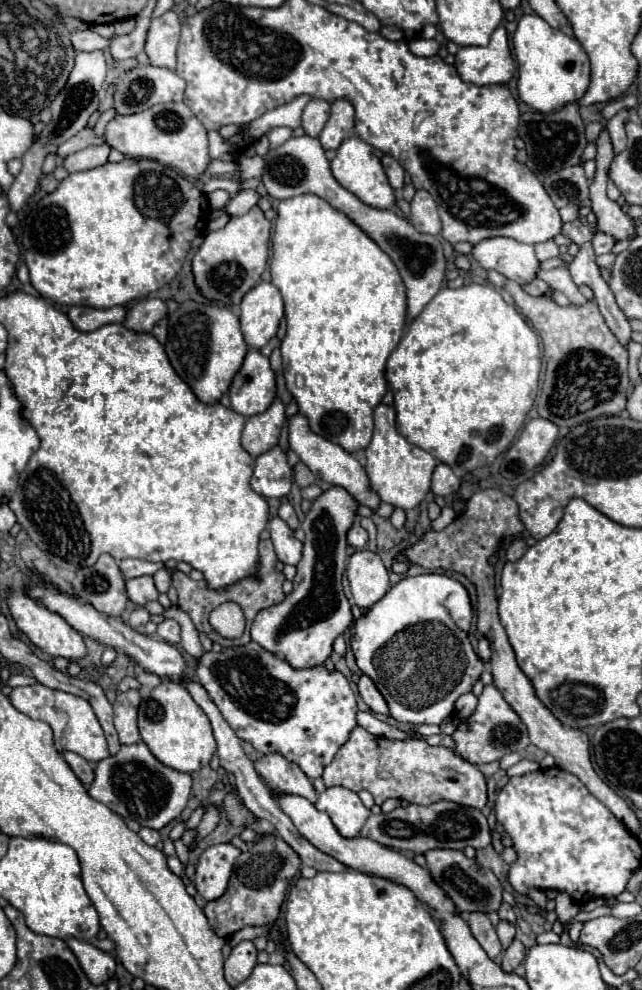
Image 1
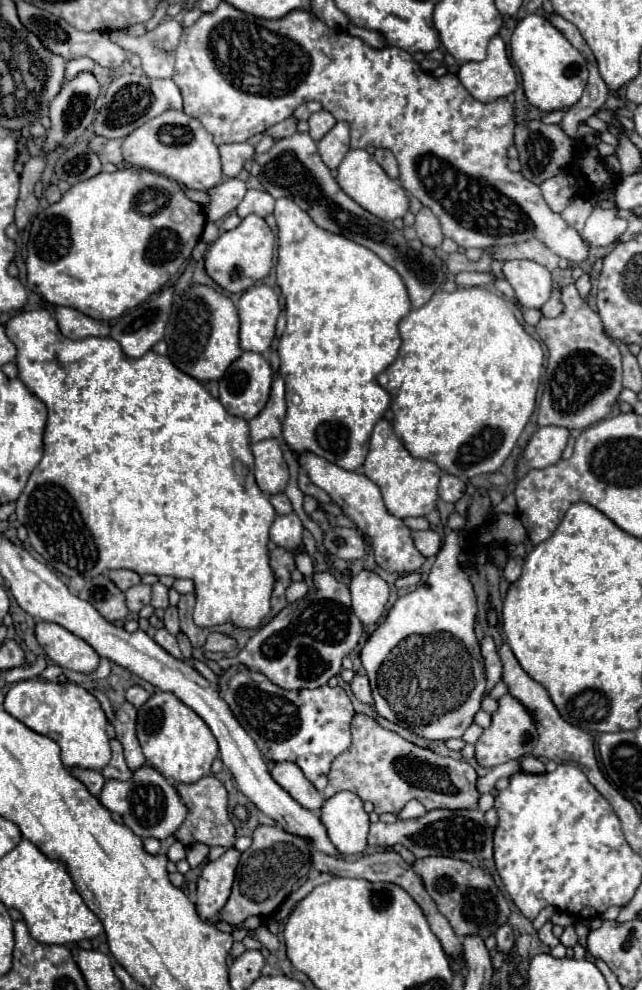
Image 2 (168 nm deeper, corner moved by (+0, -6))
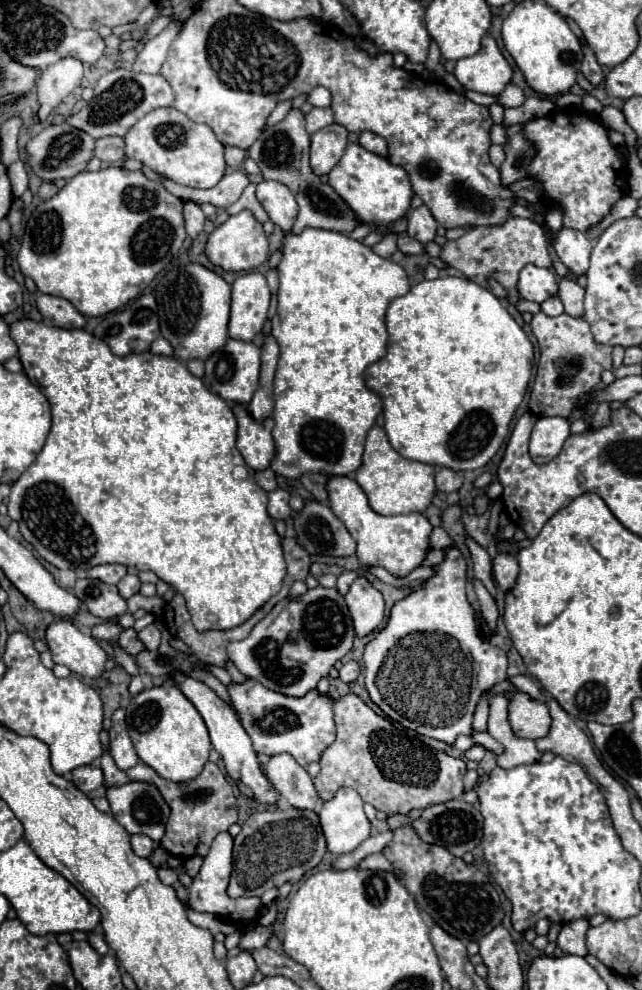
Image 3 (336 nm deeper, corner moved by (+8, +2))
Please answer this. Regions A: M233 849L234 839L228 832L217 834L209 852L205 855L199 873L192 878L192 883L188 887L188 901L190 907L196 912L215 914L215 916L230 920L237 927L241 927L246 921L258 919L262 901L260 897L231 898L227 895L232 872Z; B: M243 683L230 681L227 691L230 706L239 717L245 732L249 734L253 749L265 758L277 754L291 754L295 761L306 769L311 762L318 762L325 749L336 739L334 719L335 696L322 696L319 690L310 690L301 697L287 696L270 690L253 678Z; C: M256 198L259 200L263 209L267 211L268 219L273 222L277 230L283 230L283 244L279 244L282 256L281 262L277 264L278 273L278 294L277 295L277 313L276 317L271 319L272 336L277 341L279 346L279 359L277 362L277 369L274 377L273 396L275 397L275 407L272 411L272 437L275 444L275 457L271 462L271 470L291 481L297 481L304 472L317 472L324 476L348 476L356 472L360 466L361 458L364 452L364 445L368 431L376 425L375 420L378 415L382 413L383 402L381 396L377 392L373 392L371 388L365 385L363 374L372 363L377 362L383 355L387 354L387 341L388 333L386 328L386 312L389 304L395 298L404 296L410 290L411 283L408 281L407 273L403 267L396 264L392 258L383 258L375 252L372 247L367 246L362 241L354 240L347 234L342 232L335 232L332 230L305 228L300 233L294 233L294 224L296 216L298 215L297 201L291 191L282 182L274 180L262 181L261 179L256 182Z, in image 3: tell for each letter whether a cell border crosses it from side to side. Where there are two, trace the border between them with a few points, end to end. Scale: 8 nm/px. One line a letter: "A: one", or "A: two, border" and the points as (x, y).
A: one
B: one
C: one

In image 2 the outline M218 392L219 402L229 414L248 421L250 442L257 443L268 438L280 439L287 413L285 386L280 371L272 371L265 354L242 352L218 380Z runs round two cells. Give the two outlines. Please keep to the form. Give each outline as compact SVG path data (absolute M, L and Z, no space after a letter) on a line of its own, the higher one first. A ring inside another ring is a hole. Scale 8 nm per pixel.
M244 351L228 366L225 375L218 380L219 402L233 416L251 420L257 416L269 399L274 372L265 354Z
M275 371L266 406L257 416L248 420L250 442L257 443L268 438L280 439L286 413L284 381L280 371Z

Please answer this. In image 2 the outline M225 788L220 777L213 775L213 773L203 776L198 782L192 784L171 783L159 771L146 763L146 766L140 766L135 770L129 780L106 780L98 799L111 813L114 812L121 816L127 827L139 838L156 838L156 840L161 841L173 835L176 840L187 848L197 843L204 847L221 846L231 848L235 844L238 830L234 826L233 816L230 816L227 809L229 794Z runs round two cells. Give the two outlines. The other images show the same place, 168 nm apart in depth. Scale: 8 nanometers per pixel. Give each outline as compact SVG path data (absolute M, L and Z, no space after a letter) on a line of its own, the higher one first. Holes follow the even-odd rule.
M149 763L135 770L129 780L106 780L98 799L111 813L121 816L127 827L142 839L165 840L181 826L188 812L173 783Z
M208 774L203 776L198 782L192 784L182 784L174 782L173 787L179 793L181 801L187 808L187 816L181 826L172 835L183 844L192 847L197 843L201 846L221 846L231 848L235 844L238 835L237 827L234 826L233 816L230 816L227 805L229 804L229 794L219 776Z

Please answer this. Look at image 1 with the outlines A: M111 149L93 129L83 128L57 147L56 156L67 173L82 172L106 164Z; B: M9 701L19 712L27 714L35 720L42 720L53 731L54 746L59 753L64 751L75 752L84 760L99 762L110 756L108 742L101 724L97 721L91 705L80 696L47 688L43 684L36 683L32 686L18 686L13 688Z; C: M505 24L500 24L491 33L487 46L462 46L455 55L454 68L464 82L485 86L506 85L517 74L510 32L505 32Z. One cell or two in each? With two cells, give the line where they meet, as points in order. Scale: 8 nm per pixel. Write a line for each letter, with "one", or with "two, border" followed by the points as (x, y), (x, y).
A: two, border (104, 143), (83, 147), (61, 160)
B: one
C: one

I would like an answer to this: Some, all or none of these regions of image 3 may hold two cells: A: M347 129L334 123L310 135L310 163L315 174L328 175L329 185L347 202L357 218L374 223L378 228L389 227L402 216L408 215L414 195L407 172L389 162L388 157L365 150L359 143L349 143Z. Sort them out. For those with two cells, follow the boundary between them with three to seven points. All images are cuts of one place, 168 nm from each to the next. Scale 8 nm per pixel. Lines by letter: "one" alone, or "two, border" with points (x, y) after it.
A: two, border (348, 142), (340, 158), (328, 172), (328, 175)

